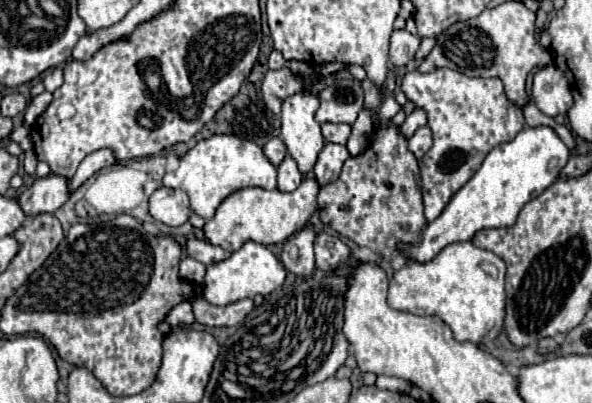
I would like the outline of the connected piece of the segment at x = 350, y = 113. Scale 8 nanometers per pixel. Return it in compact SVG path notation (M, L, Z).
M339 71L331 85L319 93L321 105L315 113L317 123L349 123L353 125L363 107L363 89L349 71Z

